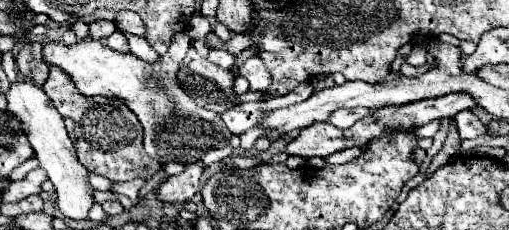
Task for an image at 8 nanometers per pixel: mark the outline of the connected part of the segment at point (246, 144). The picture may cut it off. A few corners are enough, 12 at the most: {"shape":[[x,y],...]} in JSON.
{"shape":[[255,126],[240,135],[241,150],[250,151],[259,137],[274,141],[276,131]]}

